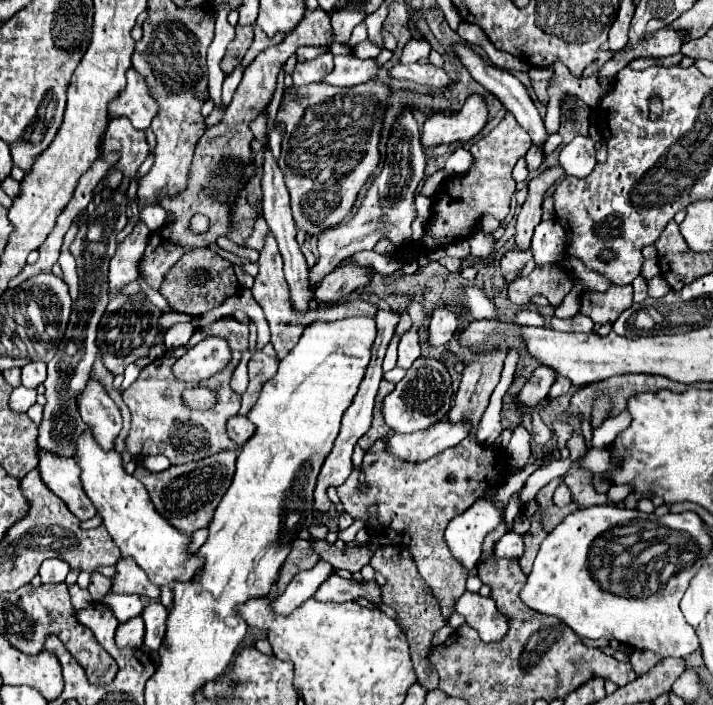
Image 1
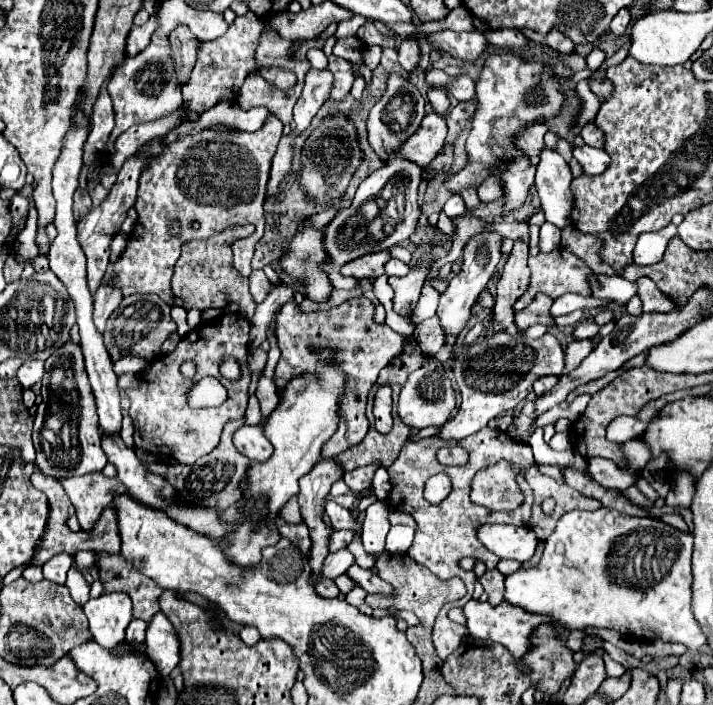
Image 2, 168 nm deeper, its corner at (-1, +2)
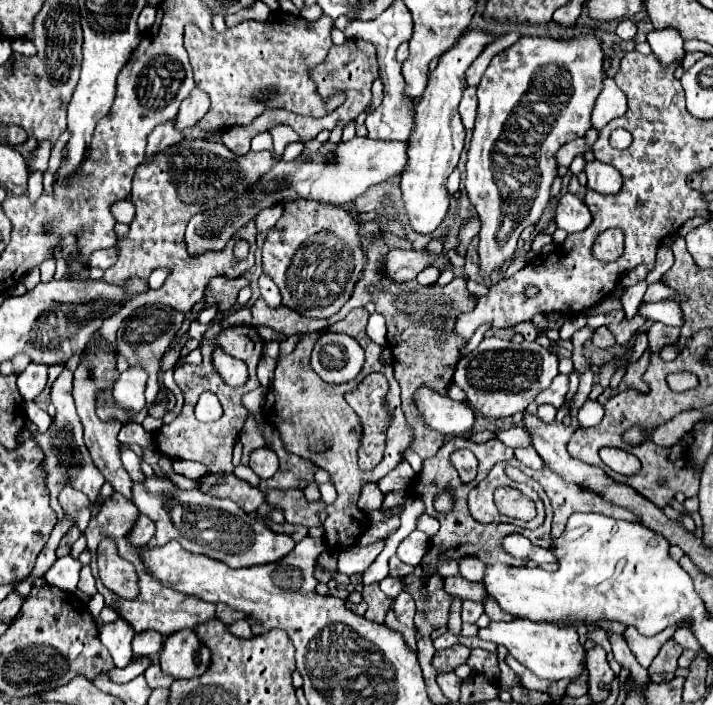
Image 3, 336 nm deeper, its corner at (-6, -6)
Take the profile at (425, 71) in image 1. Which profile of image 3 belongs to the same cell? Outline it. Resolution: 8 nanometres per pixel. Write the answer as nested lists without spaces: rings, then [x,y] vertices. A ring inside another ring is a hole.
[[[466,88],[463,92],[458,112],[466,130],[472,130],[476,120],[476,88]]]

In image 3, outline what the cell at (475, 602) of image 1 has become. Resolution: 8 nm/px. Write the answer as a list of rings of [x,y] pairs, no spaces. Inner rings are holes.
[[[512,620],[512,622],[492,622],[488,628],[480,628],[478,636],[482,640],[494,642],[496,646],[506,646],[508,652],[538,678],[560,680],[570,678],[570,682],[578,680],[584,672],[584,646],[578,642],[576,626],[560,628],[548,622],[532,622],[532,620]]]

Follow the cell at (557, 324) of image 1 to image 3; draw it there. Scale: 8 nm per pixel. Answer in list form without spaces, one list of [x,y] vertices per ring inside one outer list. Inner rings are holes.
[[[602,326],[602,328],[598,328],[596,332],[594,332],[594,336],[592,336],[592,342],[598,346],[598,348],[610,348],[610,346],[614,346],[616,344],[616,338],[612,336],[612,332],[606,328],[606,326]]]

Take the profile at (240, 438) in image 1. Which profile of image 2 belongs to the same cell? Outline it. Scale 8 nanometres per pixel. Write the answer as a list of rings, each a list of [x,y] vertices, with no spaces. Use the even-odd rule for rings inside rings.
[[[241,426],[235,434],[233,434],[233,444],[235,448],[245,454],[249,460],[255,462],[265,462],[271,454],[273,454],[273,446],[271,442],[263,436],[261,426]]]

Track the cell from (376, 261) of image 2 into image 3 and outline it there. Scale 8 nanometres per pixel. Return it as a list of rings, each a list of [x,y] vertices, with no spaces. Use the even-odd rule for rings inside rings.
[[[390,250],[390,254],[386,256],[384,268],[388,278],[392,278],[394,282],[406,282],[406,280],[414,280],[422,270],[436,266],[438,270],[444,270],[450,264],[446,250],[442,250],[436,258],[432,254],[428,254],[426,250],[414,252],[414,250]]]

